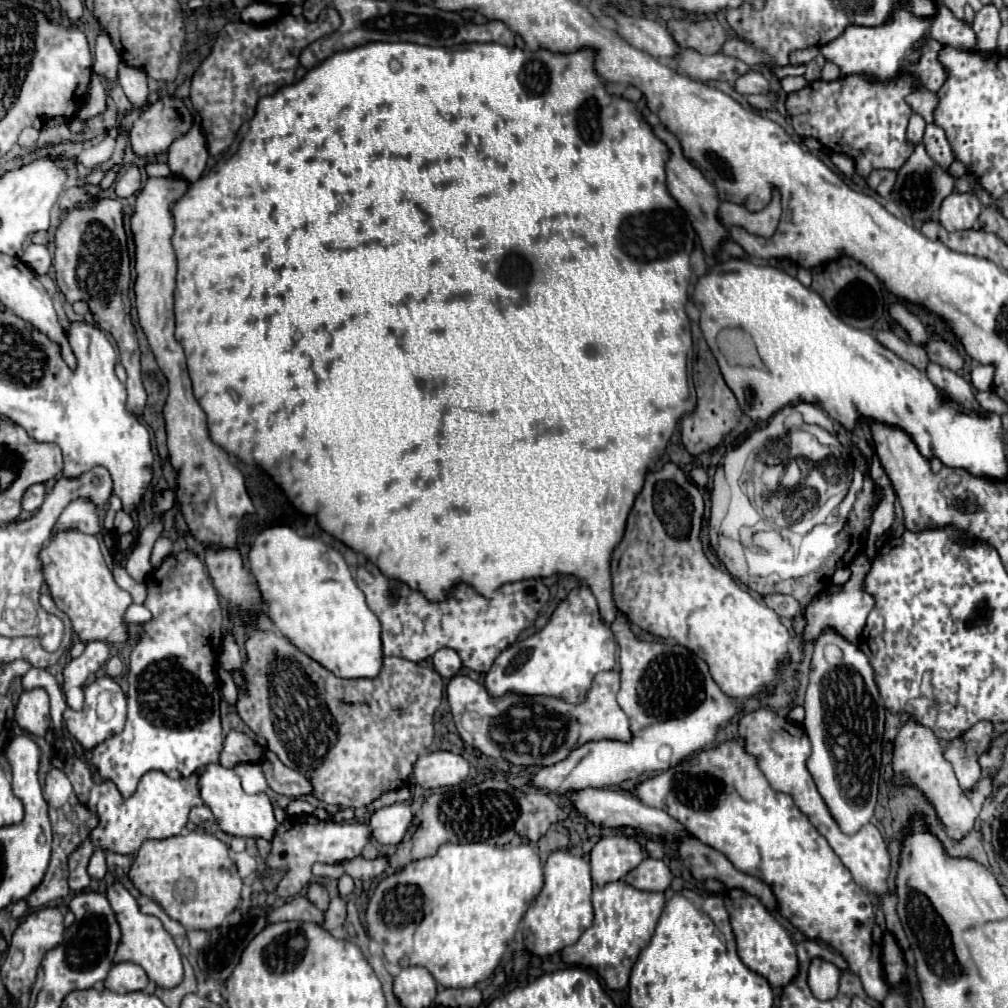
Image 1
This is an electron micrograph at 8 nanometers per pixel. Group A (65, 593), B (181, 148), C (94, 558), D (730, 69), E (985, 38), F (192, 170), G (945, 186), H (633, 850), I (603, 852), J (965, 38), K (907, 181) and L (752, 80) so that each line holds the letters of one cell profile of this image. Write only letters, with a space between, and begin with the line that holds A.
A C
B F
D
E
G K
H I
J
L

